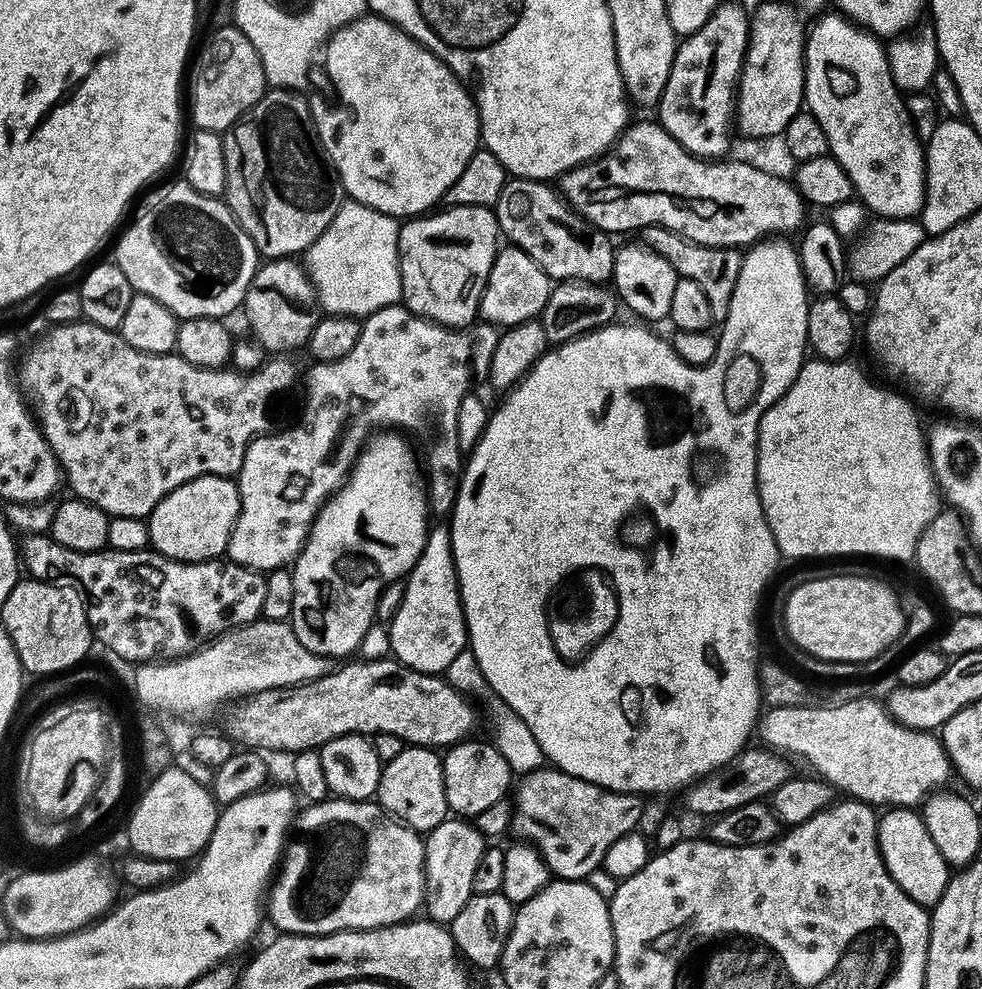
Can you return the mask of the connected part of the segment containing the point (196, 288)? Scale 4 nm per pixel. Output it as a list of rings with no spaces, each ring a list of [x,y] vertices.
[[[164,184],[140,204],[132,225],[116,244],[114,262],[126,274],[133,293],[158,298],[181,321],[198,318],[228,318],[244,303],[258,267],[258,253],[250,234],[242,230],[239,220],[223,199],[207,196],[188,184]]]

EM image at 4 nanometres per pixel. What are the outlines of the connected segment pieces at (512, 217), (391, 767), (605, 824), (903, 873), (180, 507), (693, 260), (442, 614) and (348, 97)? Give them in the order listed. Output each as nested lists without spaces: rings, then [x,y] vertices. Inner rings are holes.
[[[509,179],[502,186],[502,194],[498,194],[494,211],[501,237],[511,247],[530,254],[553,282],[582,280],[585,284],[603,285],[611,277],[614,244],[608,241],[609,233],[593,228],[584,217],[573,212],[551,183]]]
[[[428,746],[404,747],[398,758],[381,767],[375,799],[389,816],[395,816],[400,823],[421,834],[432,832],[434,826],[450,816],[441,753]]]
[[[541,766],[532,772],[523,773],[514,788],[511,835],[517,841],[531,844],[538,849],[546,862],[549,873],[562,880],[584,880],[595,868],[599,869],[606,852],[624,835],[637,831],[645,801],[630,792],[611,792],[594,782],[574,778],[560,768]]]
[[[892,806],[878,820],[878,842],[880,853],[884,859],[886,870],[906,890],[914,902],[925,906],[936,904],[948,886],[950,866],[938,854],[938,846],[934,846],[934,838],[930,838],[930,830],[926,830],[924,817],[912,808]]]
[[[199,476],[178,486],[178,490],[170,490],[170,494],[166,494],[166,498],[162,498],[158,502],[158,506],[154,506],[154,510],[146,517],[148,543],[151,551],[161,552],[166,558],[180,560],[183,564],[197,564],[203,560],[214,560],[227,553],[230,534],[239,517],[239,483],[226,476]]]
[[[649,228],[646,236],[648,236],[647,243],[650,247],[662,258],[666,258],[666,262],[670,262],[677,277],[698,282],[698,286],[702,286],[702,290],[706,290],[706,298],[710,301],[710,314],[713,321],[723,322],[730,310],[730,298],[734,298],[734,286],[738,282],[738,274],[740,273],[741,253],[734,248],[715,248],[705,244],[694,244],[691,240],[685,240],[683,236],[678,236],[674,232],[667,232],[665,228]]]
[[[447,527],[429,531],[424,550],[406,577],[400,605],[390,617],[388,629],[391,655],[416,672],[447,673],[450,662],[469,647],[464,603],[452,557],[452,533]]]
[[[375,14],[359,16],[337,28],[328,37],[327,48],[324,68],[344,108],[331,108],[326,101],[314,99],[310,107],[320,141],[336,167],[345,193],[382,214],[397,218],[415,218],[435,209],[482,144],[480,115],[465,81],[459,80],[447,64],[407,36],[399,26]]]

